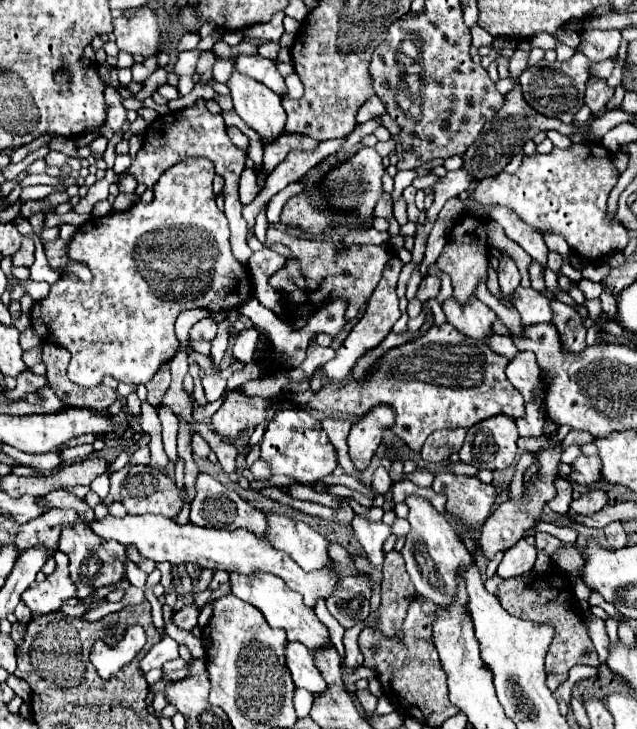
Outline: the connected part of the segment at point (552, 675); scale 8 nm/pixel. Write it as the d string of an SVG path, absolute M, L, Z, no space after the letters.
M550 571L548 575L544 575L544 579L536 577L536 581L528 575L524 575L524 579L504 579L498 585L496 597L510 615L530 619L532 623L538 623L538 625L548 623L554 627L556 633L554 633L554 639L546 653L546 685L550 691L556 691L568 679L568 671L574 665L578 665L578 663L594 665L594 667L600 665L596 649L588 637L588 627L584 625L582 617L576 615L578 611L570 599L570 597L574 597L572 585L570 583L566 585L558 571Z

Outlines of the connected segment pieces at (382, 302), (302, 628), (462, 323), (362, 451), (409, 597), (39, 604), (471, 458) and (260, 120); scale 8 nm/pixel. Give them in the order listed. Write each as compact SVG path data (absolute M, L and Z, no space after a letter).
M394 257L394 259L386 265L384 275L382 275L378 287L374 289L374 293L372 293L372 297L370 297L370 301L368 301L368 307L366 307L364 317L354 325L354 329L350 331L350 335L346 337L346 341L344 341L344 343L340 345L340 349L336 351L336 357L324 365L324 375L326 375L326 379L336 381L336 383L338 383L338 381L344 383L344 381L350 377L350 371L352 371L354 363L356 363L366 351L370 351L370 349L374 349L376 345L380 345L380 343L386 339L386 335L392 331L392 325L394 325L394 323L398 321L398 317L400 317L398 295L396 295L396 283L398 283L400 269L402 269L402 261L400 261L398 257Z
M230 571L228 575L230 575L232 593L238 599L242 599L242 601L254 605L256 609L260 609L270 627L284 629L286 635L288 635L288 641L298 641L298 643L306 645L308 649L320 649L320 647L326 645L328 627L316 617L314 609L310 609L310 607L306 607L302 603L302 595L290 591L280 577L268 575L268 573L262 573L262 571L254 571L250 575L242 575L238 571Z
M450 297L442 303L442 311L448 323L452 323L458 331L470 335L472 339L484 341L484 337L492 333L492 321L496 319L496 313L476 297L468 299L466 303Z
M374 407L370 415L360 419L350 429L350 435L346 441L348 441L348 455L356 471L368 469L382 441L382 431L386 431L390 423L394 423L394 411L390 407Z
M398 551L386 553L382 571L382 599L380 607L374 611L374 629L382 631L384 635L396 635L398 627L402 627L402 619L406 617L408 605L416 597L416 589L410 583L410 577L406 575L404 559Z
M56 551L54 561L54 573L48 575L44 581L32 583L20 597L30 613L52 613L58 611L66 599L76 599L76 585L70 579L68 557Z
M506 415L490 417L478 423L478 427L468 429L466 441L460 449L460 459L478 469L506 469L514 463L518 437L514 419L506 419Z
M232 71L228 79L228 89L234 101L236 113L260 133L262 139L270 141L284 133L286 113L280 105L280 95L270 91L266 85L242 75L240 71Z

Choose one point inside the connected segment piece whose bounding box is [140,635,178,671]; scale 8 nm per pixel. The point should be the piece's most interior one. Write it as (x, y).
(167, 649)

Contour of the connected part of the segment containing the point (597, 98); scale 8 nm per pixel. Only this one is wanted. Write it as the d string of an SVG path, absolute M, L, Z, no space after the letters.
M590 79L586 83L586 97L584 97L584 103L590 107L590 111L596 115L606 103L608 99L612 99L614 95L614 89L606 85L604 79Z

